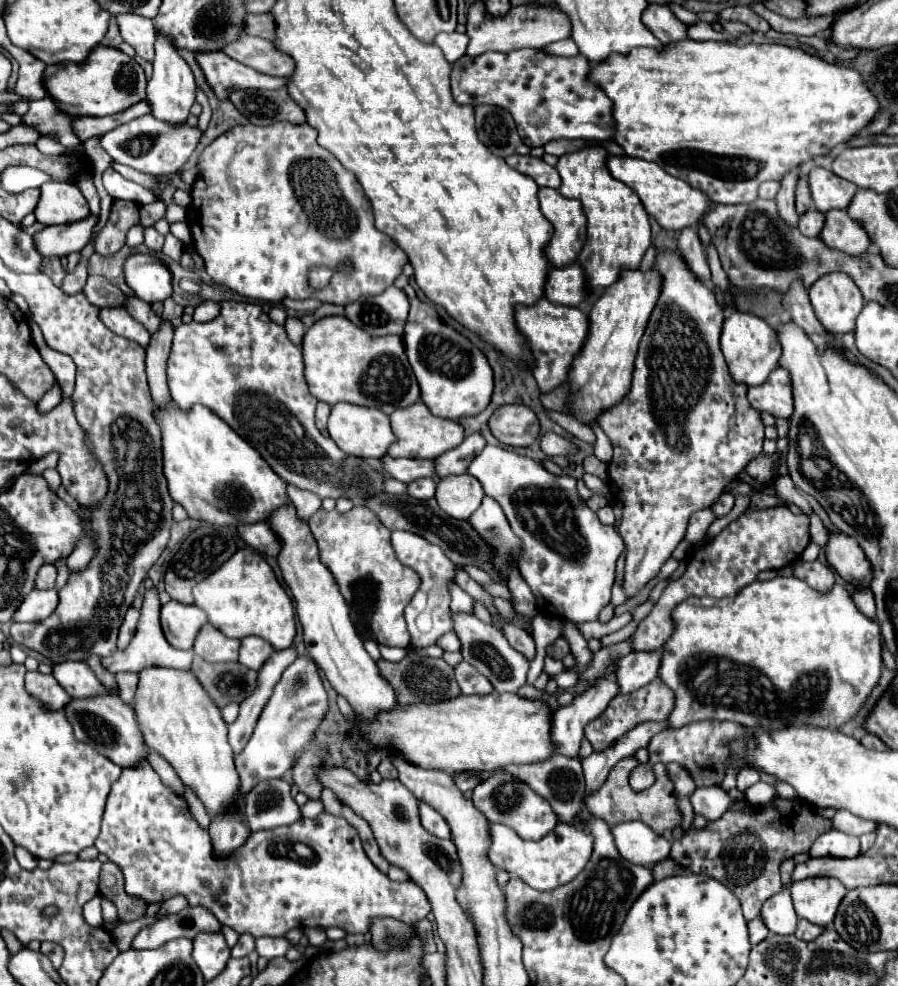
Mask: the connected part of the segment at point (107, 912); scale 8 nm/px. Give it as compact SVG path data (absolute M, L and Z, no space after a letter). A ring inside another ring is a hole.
M102 896L101 908L104 921L112 923L118 922L117 909L110 899Z

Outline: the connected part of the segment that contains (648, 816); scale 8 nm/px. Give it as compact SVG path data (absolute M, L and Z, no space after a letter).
M634 755L626 757L624 761L616 763L616 767L610 771L606 783L588 797L588 809L602 817L610 827L616 825L616 823L622 823L622 821L642 821L646 823L654 833L664 833L668 829L674 829L682 823L682 813L680 813L680 807L678 807L678 795L674 791L674 783L668 779L668 773L664 769L664 765L656 763L654 765L654 775L656 775L656 781L654 781L654 787L648 787L644 791L634 791L628 783L628 777L632 773L634 767L638 767L638 759Z

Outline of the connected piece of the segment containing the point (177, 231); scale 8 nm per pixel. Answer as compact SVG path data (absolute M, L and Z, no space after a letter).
M187 221L170 224L170 232L180 239L185 245L191 243L192 240L190 225Z

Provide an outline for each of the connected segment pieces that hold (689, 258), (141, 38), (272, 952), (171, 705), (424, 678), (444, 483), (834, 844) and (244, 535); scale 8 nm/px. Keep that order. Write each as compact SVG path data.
M686 227L684 231L680 231L678 249L680 249L682 257L686 259L688 267L696 273L696 277L700 277L700 281L708 283L710 281L710 269L708 269L704 245L698 239L696 227Z
M132 13L116 15L116 21L118 21L122 39L130 43L140 57L144 57L146 61L152 61L154 59L154 39L156 39L154 21L142 15L132 15Z
M260 937L260 939L256 939L256 951L260 957L266 957L266 959L284 957L288 949L290 949L290 943L284 937Z
M146 667L138 673L138 689L134 695L132 709L136 711L136 719L140 723L140 731L144 735L144 741L148 747L156 749L168 763L174 767L178 777L182 779L184 785L192 787L196 795L202 799L202 803L208 809L208 815L216 815L224 809L228 809L236 795L238 795L238 775L234 769L232 761L232 749L226 739L226 723L220 715L220 709L212 703L200 681L192 671L180 671L180 669L170 669L170 667Z
M408 655L398 663L390 663L386 659L378 659L378 671L380 675L394 687L396 701L400 705L410 703L434 703L440 699L452 699L460 695L460 687L454 679L454 669L444 659L432 659L432 657L420 657L420 655Z
M468 473L450 475L438 483L436 499L448 517L466 521L480 507L484 491L480 481Z
M830 829L824 835L820 835L820 839L816 839L816 843L810 847L810 857L856 857L860 855L860 843L858 837L846 835L842 831Z
M252 523L252 527L238 527L238 535L246 545L254 547L264 555L276 557L280 553L280 541L266 523Z

